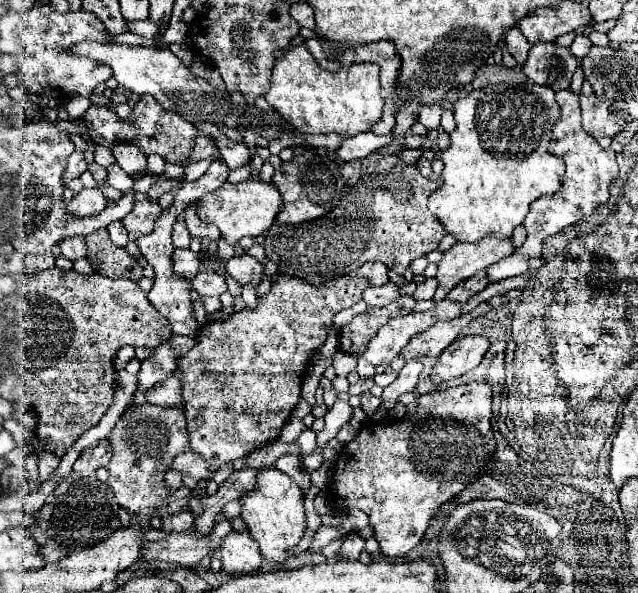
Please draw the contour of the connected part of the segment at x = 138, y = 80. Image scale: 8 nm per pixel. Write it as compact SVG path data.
M80 42L74 46L74 52L80 56L88 56L92 60L104 62L112 68L114 78L124 88L132 90L138 96L150 94L156 98L156 102L170 112L176 112L184 120L196 124L196 122L210 122L218 128L228 130L254 130L258 136L270 140L284 134L296 134L296 128L292 128L288 122L282 120L278 112L272 108L268 112L258 110L256 104L248 104L240 92L220 92L216 90L208 80L194 76L178 56L170 52L170 48L156 48L156 46L128 46L128 44L100 44L100 42Z

